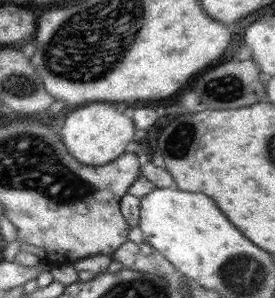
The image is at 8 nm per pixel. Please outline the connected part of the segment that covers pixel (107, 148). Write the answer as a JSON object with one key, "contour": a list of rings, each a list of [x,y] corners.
{"contour":[[[88,104],[76,112],[72,112],[66,118],[66,124],[62,128],[62,142],[68,148],[68,152],[80,160],[86,166],[104,166],[118,156],[126,153],[126,148],[130,142],[134,142],[134,124],[130,116],[124,116],[110,104]]]}

